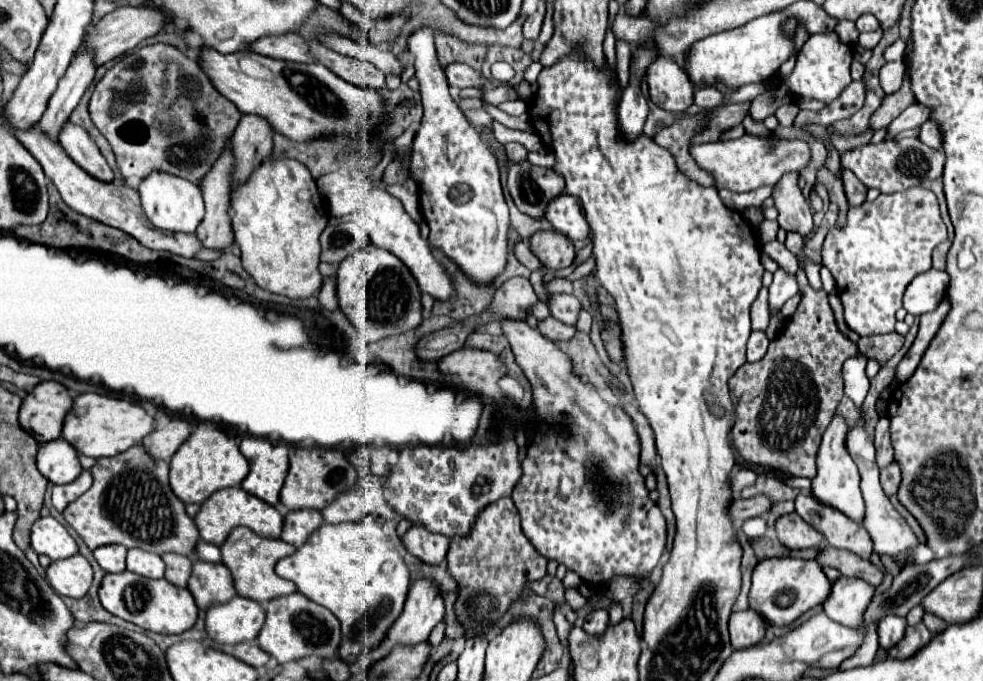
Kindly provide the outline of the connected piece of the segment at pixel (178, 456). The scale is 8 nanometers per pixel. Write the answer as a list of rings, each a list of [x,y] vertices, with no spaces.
[[[199,423],[191,437],[181,445],[181,449],[177,449],[169,467],[171,489],[185,505],[203,503],[219,489],[237,487],[249,473],[247,459],[241,455],[237,443],[219,431],[213,423]]]

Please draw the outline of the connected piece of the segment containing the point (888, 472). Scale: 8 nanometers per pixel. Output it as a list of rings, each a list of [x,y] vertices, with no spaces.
[[[891,461],[887,467],[881,469],[881,485],[887,495],[893,495],[901,483],[901,469],[897,461]]]

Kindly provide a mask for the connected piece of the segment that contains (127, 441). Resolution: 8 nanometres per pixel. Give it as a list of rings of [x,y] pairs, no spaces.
[[[83,393],[75,399],[73,409],[65,417],[63,437],[71,445],[75,445],[79,453],[101,459],[119,455],[125,449],[141,443],[143,437],[147,437],[153,429],[155,429],[155,419],[141,405],[99,393]]]

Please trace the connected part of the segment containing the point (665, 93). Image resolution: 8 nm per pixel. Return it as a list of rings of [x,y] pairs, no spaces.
[[[673,57],[653,61],[647,69],[647,85],[651,101],[669,113],[683,113],[693,105],[693,85],[689,85],[685,69]]]

